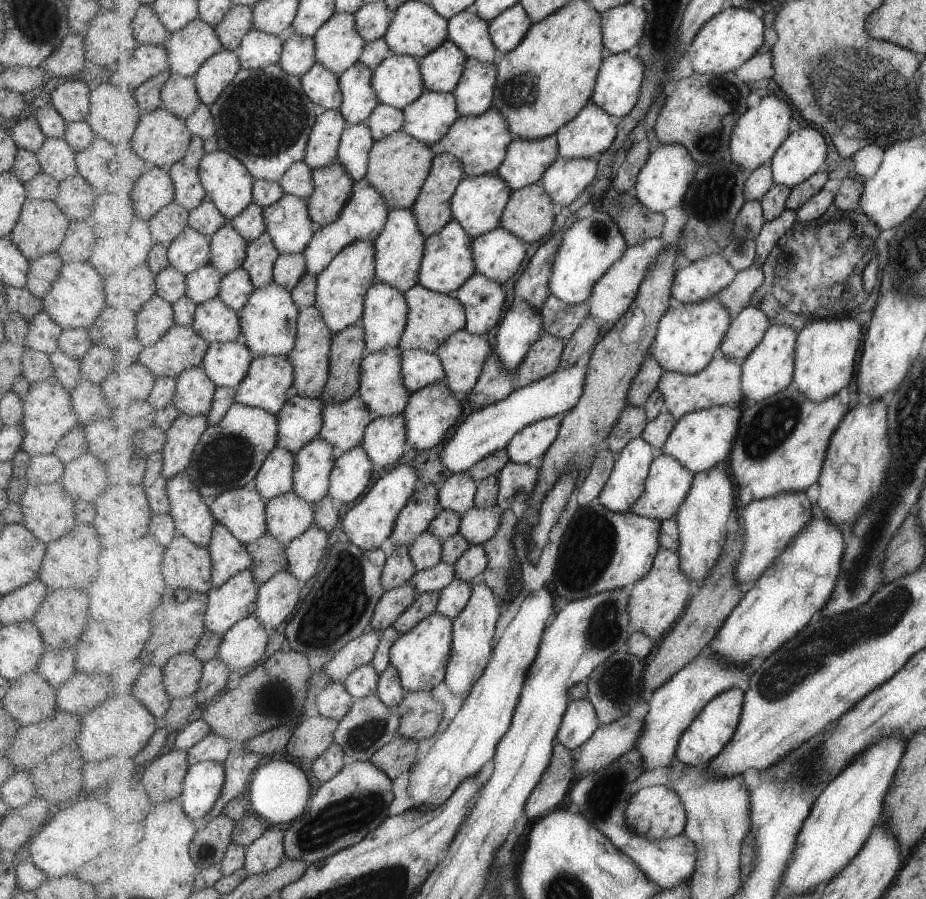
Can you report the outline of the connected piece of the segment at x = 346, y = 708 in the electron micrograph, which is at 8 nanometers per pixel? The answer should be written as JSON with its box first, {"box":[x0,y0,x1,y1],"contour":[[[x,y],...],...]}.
{"box":[315,682,354,721],"contour":[[[334,682],[319,692],[315,705],[320,715],[341,721],[350,713],[354,702],[354,697],[347,691],[343,682]]]}

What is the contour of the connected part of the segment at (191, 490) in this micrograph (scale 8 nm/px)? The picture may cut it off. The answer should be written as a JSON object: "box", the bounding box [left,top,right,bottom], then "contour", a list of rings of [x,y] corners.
{"box":[167,473,219,546],"contour":[[[183,473],[170,479],[167,496],[170,497],[171,516],[179,535],[199,546],[209,546],[219,523],[191,478]]]}

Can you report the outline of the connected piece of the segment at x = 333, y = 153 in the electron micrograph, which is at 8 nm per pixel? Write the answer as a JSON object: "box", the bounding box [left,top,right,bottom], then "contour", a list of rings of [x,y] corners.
{"box":[304,110,349,170],"contour":[[[340,110],[326,111],[318,117],[306,149],[304,161],[312,170],[337,162],[343,132],[349,124]]]}

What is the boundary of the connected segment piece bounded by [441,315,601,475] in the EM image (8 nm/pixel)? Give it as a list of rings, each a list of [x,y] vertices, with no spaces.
[[[590,315],[585,323],[581,324],[577,333],[573,334],[571,340],[566,342],[562,364],[554,374],[538,382],[533,382],[525,388],[516,389],[502,402],[474,411],[454,427],[449,437],[444,441],[445,447],[441,454],[443,464],[453,472],[453,475],[462,472],[467,473],[483,458],[495,454],[499,450],[507,449],[511,440],[514,440],[514,437],[527,426],[547,418],[559,416],[559,414],[566,415],[579,404],[586,387],[590,366],[581,367],[577,362],[583,354],[591,352],[591,348],[596,347],[600,342],[599,327],[600,323]]]

